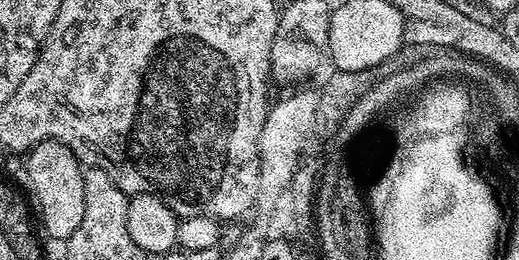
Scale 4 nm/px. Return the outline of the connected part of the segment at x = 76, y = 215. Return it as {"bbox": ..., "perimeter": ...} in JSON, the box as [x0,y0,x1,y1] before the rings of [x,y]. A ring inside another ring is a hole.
{"bbox":[24,139,86,241],"perimeter":[[[47,139],[34,145],[27,152],[24,163],[24,175],[28,178],[28,187],[40,206],[40,219],[44,222],[44,231],[52,239],[63,241],[78,229],[82,222],[82,212],[86,209],[86,189],[84,188],[84,167],[78,157],[65,143],[56,139]]]}

